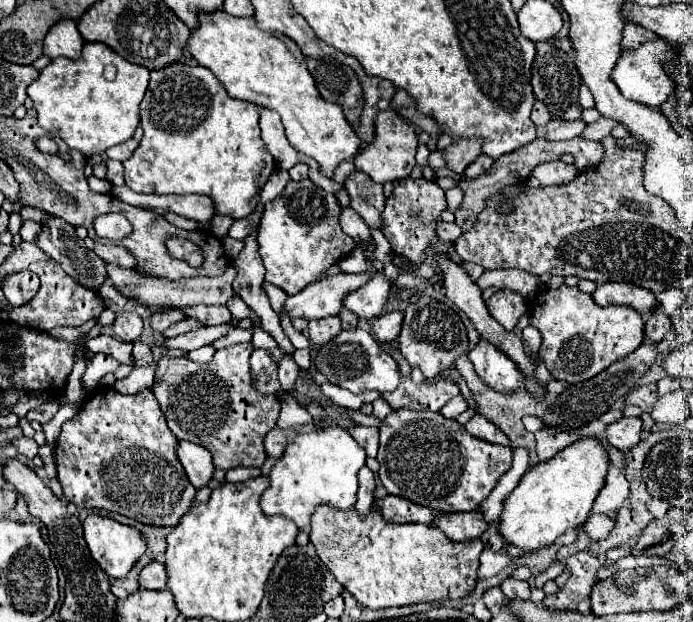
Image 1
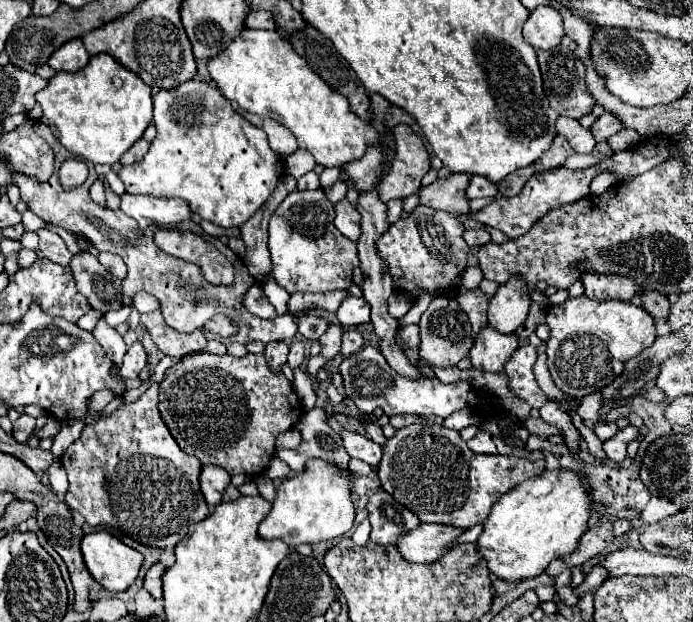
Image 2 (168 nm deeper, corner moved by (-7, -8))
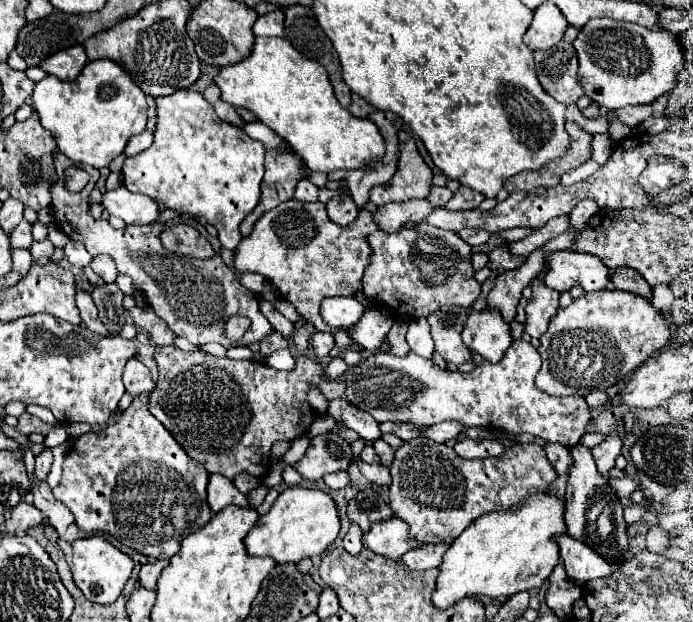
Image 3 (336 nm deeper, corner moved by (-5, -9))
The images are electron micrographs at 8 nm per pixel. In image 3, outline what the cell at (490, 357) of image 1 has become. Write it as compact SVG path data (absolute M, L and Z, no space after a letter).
M490 307L476 311L468 309L466 327L462 331L462 341L470 351L478 353L482 359L490 363L498 363L504 351L510 347L510 327L498 315L498 311L490 311Z

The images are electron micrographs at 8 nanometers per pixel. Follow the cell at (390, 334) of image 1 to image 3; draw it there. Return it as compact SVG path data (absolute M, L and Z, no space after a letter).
M414 319L410 321L408 333L406 333L410 349L426 359L432 359L432 335L430 335L430 325L426 319Z

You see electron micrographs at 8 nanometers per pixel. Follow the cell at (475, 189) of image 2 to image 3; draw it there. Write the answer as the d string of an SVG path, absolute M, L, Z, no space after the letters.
M460 187L452 199L446 203L446 209L450 211L468 211L468 209L476 209L480 203L484 201L484 197L476 191L472 191L470 187Z

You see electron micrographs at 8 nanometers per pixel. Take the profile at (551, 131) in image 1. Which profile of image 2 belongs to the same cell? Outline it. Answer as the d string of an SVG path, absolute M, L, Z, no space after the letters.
M604 112L604 114L590 126L590 132L592 132L592 136L594 136L596 142L604 142L604 140L608 140L610 136L614 136L614 134L620 132L620 130L622 130L620 120L618 120L616 116L612 116L610 112Z

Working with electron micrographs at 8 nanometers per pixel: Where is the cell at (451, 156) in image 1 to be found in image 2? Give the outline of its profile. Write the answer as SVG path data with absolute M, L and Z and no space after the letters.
M450 174L446 178L438 178L420 190L420 204L448 210L464 218L470 212L470 202L466 198L468 182L470 174Z

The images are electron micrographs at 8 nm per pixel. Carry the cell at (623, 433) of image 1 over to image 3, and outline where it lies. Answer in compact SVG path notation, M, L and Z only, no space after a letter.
M606 437L602 443L598 443L596 447L590 449L600 475L604 475L604 477L608 475L608 471L614 467L614 459L620 455L620 449L622 449L620 437Z

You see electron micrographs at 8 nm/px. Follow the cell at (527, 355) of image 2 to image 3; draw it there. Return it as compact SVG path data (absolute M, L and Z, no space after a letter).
M522 339L512 341L512 345L506 349L504 357L498 363L482 361L470 373L444 371L432 359L422 359L420 355L414 353L408 353L406 357L396 357L392 353L378 351L368 359L364 359L362 363L348 369L346 399L358 409L368 411L378 423L392 421L392 423L412 423L414 427L428 427L440 421L458 421L466 427L494 427L514 435L530 433L544 441L560 443L564 447L574 447L580 441L580 437L588 431L588 425L592 421L592 409L578 395L552 397L538 391L534 385L538 367L540 367L538 351Z

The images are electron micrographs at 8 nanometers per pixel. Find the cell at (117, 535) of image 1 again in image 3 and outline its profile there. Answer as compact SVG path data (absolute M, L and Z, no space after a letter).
M88 537L88 539L76 539L72 543L72 563L70 573L76 583L76 587L84 593L84 597L98 605L108 605L118 599L122 593L130 573L134 569L134 563L128 555L124 555L120 549L110 545L104 537Z

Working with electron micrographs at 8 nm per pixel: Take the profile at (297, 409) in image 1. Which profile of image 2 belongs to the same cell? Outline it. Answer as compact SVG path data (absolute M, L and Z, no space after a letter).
M294 428L294 430L286 430L284 434L278 436L278 442L276 446L278 448L296 448L300 444L300 432Z

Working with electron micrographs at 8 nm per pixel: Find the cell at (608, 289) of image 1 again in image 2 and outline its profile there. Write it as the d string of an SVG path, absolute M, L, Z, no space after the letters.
M582 274L580 282L586 288L586 296L596 302L606 300L620 300L620 302L632 302L632 298L642 296L644 288L636 286L630 278L616 276L616 274Z

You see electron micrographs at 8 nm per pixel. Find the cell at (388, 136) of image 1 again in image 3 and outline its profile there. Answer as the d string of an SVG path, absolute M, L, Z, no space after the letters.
M400 131L398 139L400 157L392 181L380 185L378 191L370 191L370 201L378 207L392 201L426 199L432 189L432 169L420 157L414 137L408 131Z

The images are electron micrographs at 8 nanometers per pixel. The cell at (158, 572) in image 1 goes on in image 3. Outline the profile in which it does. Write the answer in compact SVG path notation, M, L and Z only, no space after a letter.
M156 559L152 563L146 563L140 569L140 585L146 589L156 589L156 579L166 565L168 565L168 559Z

